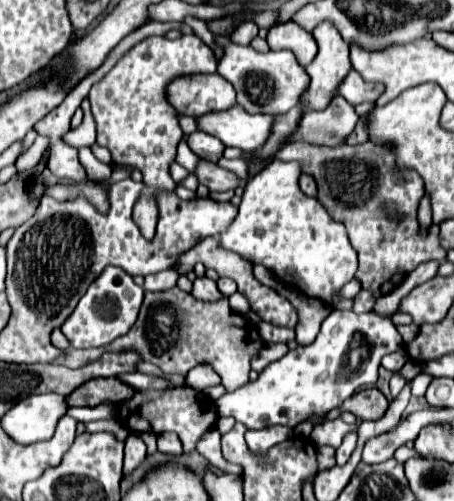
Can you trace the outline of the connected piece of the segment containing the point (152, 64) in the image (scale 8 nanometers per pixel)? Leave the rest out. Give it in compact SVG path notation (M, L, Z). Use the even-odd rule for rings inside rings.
M149 36L127 50L89 92L91 112L97 124L97 144L111 150L115 164L131 164L143 174L145 190L135 204L133 218L145 238L155 234L157 224L157 204L153 194L157 190L175 188L175 182L169 176L169 164L175 160L177 144L185 138L179 124L179 112L167 100L167 84L177 76L199 74L195 70L201 70L201 74L213 74L217 70L215 54L201 42L201 38L181 36L169 40L165 36Z

